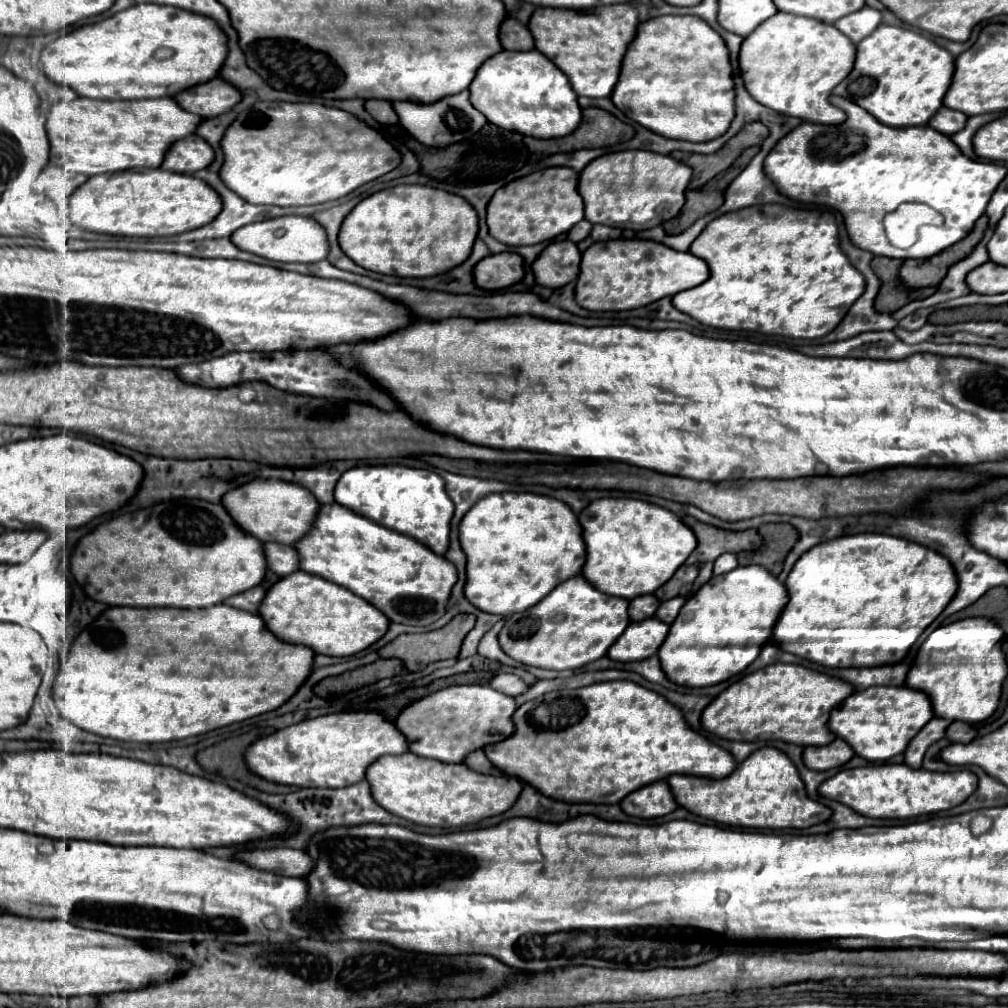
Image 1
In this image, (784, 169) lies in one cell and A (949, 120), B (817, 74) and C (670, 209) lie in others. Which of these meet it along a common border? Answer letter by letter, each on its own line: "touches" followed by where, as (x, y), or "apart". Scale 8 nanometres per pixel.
A: touches (937, 130)
B: touches (830, 124)
C: apart

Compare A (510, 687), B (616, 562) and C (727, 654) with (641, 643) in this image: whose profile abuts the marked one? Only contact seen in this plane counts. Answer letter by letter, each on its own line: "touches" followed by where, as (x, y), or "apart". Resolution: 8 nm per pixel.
A: apart
B: apart
C: touches (663, 640)

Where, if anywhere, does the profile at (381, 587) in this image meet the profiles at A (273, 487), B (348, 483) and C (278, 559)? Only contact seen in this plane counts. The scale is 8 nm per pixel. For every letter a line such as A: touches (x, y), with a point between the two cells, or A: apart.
A: touches (309, 526)
B: touches (388, 528)
C: touches (297, 556)

